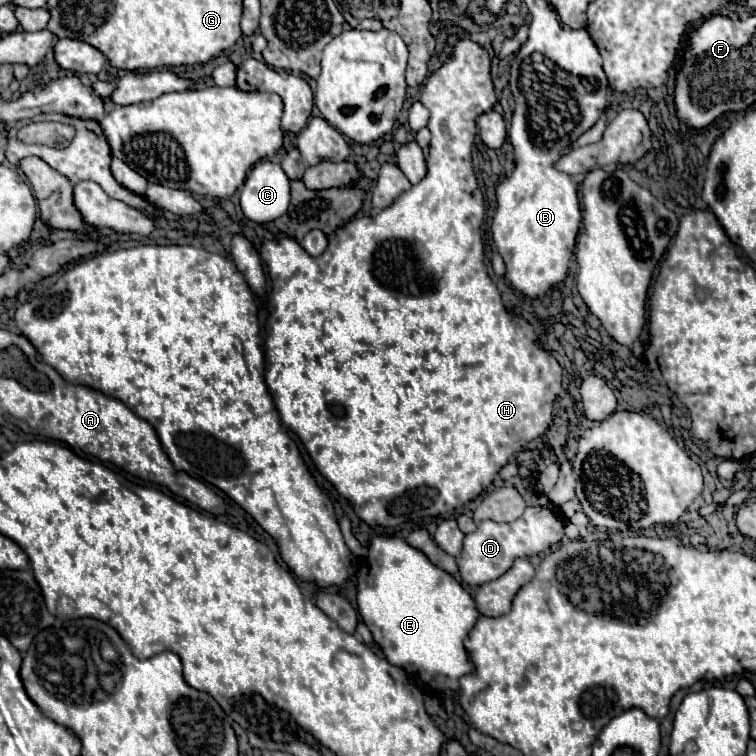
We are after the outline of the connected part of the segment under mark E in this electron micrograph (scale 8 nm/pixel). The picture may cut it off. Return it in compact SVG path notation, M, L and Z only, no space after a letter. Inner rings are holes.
M398 537L370 539L370 553L364 565L368 571L358 571L358 611L372 631L374 641L384 649L386 659L434 691L456 691L458 679L472 671L472 663L464 649L464 637L480 617L470 593L452 575L434 567L422 551Z

